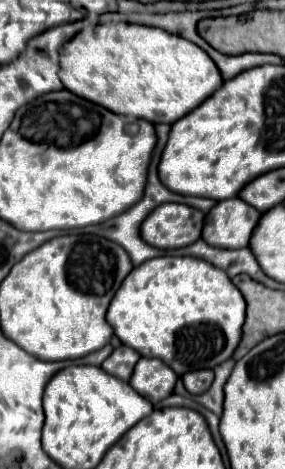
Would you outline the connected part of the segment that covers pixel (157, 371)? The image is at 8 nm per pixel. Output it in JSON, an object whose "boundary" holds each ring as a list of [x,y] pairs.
{"boundary":[[[140,358],[134,374],[130,378],[130,386],[134,386],[140,396],[146,396],[152,404],[158,404],[160,400],[168,398],[174,390],[178,376],[158,358]]]}

